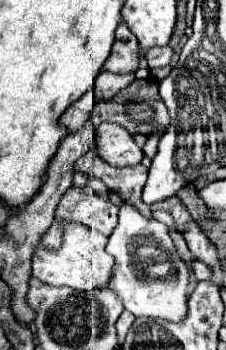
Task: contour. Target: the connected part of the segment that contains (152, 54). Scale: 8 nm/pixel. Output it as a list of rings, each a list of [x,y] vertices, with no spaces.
[[[164,46],[164,48],[154,48],[154,50],[148,50],[148,52],[146,52],[148,68],[150,68],[150,70],[156,70],[156,68],[164,68],[164,66],[170,66],[172,54],[174,54],[174,50],[172,50],[170,46]]]

